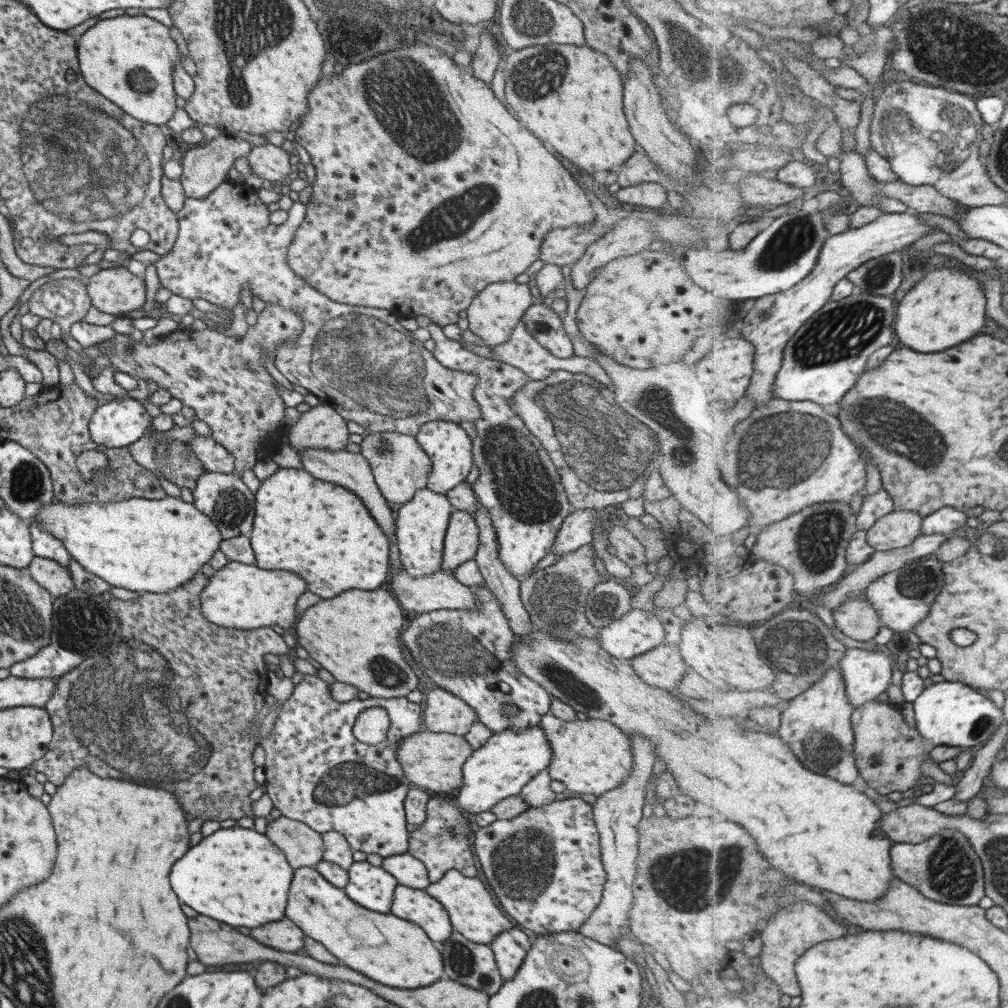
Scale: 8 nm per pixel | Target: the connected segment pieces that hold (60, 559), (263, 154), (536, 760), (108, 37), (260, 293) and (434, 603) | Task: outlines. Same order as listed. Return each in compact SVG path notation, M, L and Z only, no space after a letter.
M31 522L28 524L29 532L31 536L31 550L34 556L39 558L49 558L49 560L55 560L59 566L63 566L65 571L68 570L70 556L67 554L67 550L63 548L63 544L51 536L49 532L41 530L37 522Z
M265 143L254 146L245 157L251 172L263 180L287 181L292 157L287 156L281 147Z
M539 724L529 726L523 732L501 730L492 734L461 763L461 785L455 790L456 808L464 815L475 815L489 810L499 800L517 795L521 787L535 776L535 773L547 770L549 761L551 761L551 750Z
M122 15L98 20L77 43L79 76L93 91L113 102L122 112L145 124L165 125L175 111L171 69L180 52L167 26L145 15Z
M223 181L223 183L219 183L219 186L215 187L213 191L211 191L207 196L203 198L189 198L186 197L183 200L183 206L181 206L181 210L175 212L175 216L177 217L178 224L178 232L176 235L175 243L172 244L172 248L165 255L161 255L161 258L155 261L155 274L157 274L157 278L159 279L159 284L161 284L161 288L167 289L170 294L179 295L183 298L192 300L195 298L207 300L211 304L215 306L223 307L228 310L232 310L236 303L241 302L239 298L239 292L242 288L247 287L251 292L251 298L253 296L258 297L265 303L275 303L277 305L281 305L282 307L289 307L289 309L293 309L293 311L297 312L299 316L301 316L301 321L303 321L303 328L301 328L301 334L295 338L295 342L291 342L291 344L279 344L279 348L275 350L274 357L274 366L279 371L279 374L283 376L283 378L287 378L291 384L297 384L297 386L303 386L303 388L307 388L307 390L311 390L311 384L313 384L313 392L317 390L317 384L315 384L315 380L307 380L307 372L309 372L309 354L311 354L311 346L313 344L341 344L347 343L351 344L351 312L361 312L361 314L367 314L365 312L365 307L357 307L351 306L349 304L339 304L339 302L333 302L329 300L327 296L323 296L321 292L317 292L315 288L311 288L303 278L299 278L288 266L287 260L287 247L289 247L289 243L291 243L293 234L295 230L299 227L299 223L303 220L305 216L305 204L301 204L299 201L293 201L291 206L289 207L287 212L287 219L283 221L283 223L276 224L272 221L272 217L270 213L267 211L266 204L263 204L259 198L257 198L256 190L244 184L244 182L230 182Z
M399 566L399 572L391 577L390 586L387 588L391 596L395 596L400 609L405 613L416 615L419 613L429 613L448 609L453 612L457 610L476 610L476 594L472 588L456 582L456 578L449 572L439 571L430 576L411 577Z

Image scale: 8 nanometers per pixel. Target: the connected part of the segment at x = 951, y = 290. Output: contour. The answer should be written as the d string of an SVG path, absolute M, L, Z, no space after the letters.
M958 265L933 270L898 304L897 336L903 344L923 353L943 352L963 344L981 332L987 322L987 294L979 275Z

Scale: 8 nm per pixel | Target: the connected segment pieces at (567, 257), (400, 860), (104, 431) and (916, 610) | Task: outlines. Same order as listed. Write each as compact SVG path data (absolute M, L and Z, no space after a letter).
M593 219L584 226L558 227L552 229L539 246L538 258L544 263L571 265L595 240L601 239L614 224L604 224Z
M407 852L385 857L380 867L397 880L397 885L424 890L430 883L423 863Z
M113 398L92 412L88 424L89 438L105 448L127 448L143 436L151 419L138 400Z
M894 570L881 576L865 591L868 602L879 614L880 622L893 631L911 632L925 621L932 611L939 592L929 592L925 598L909 598L899 592L899 572Z

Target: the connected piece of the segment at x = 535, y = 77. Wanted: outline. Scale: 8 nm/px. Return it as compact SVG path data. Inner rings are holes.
M545 43L514 49L500 66L505 72L505 101L513 114L525 122L529 132L541 142L551 144L559 156L577 166L579 171L598 175L625 163L632 156L636 146L633 146L635 142L627 132L628 125L623 118L622 79L605 55L587 46Z

